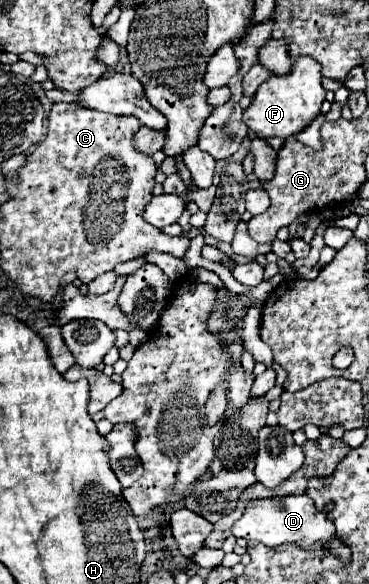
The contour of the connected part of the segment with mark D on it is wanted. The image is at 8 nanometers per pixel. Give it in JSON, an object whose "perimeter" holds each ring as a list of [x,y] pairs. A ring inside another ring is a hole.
{"perimeter":[[[288,495],[288,497],[272,497],[272,499],[258,499],[248,503],[244,515],[234,525],[234,537],[246,541],[260,541],[264,545],[276,547],[284,543],[292,543],[300,549],[308,549],[316,543],[326,547],[330,555],[334,555],[342,565],[350,565],[350,547],[338,539],[334,533],[334,523],[326,517],[326,513],[318,511],[314,501],[308,495]]]}

